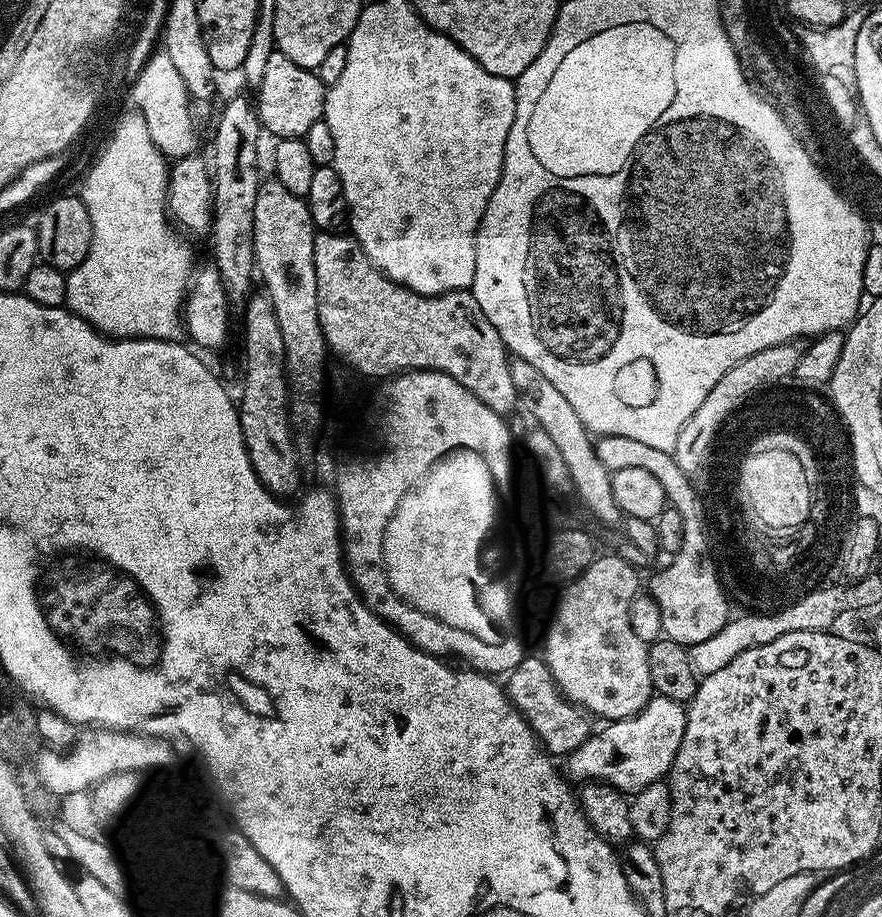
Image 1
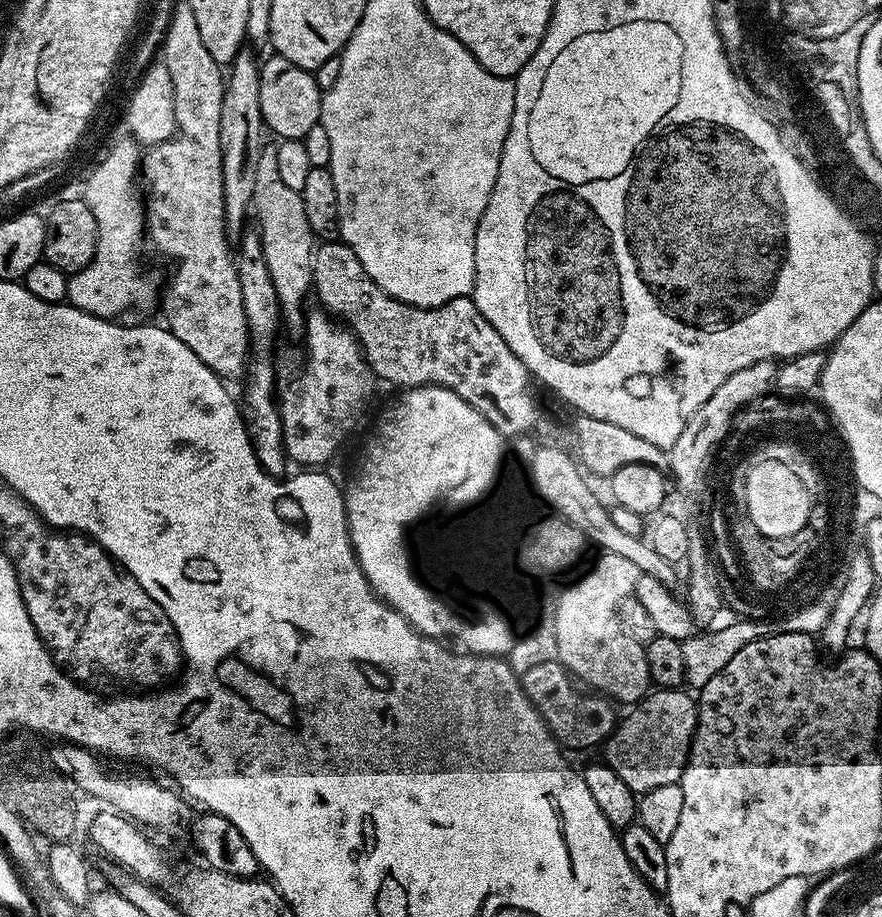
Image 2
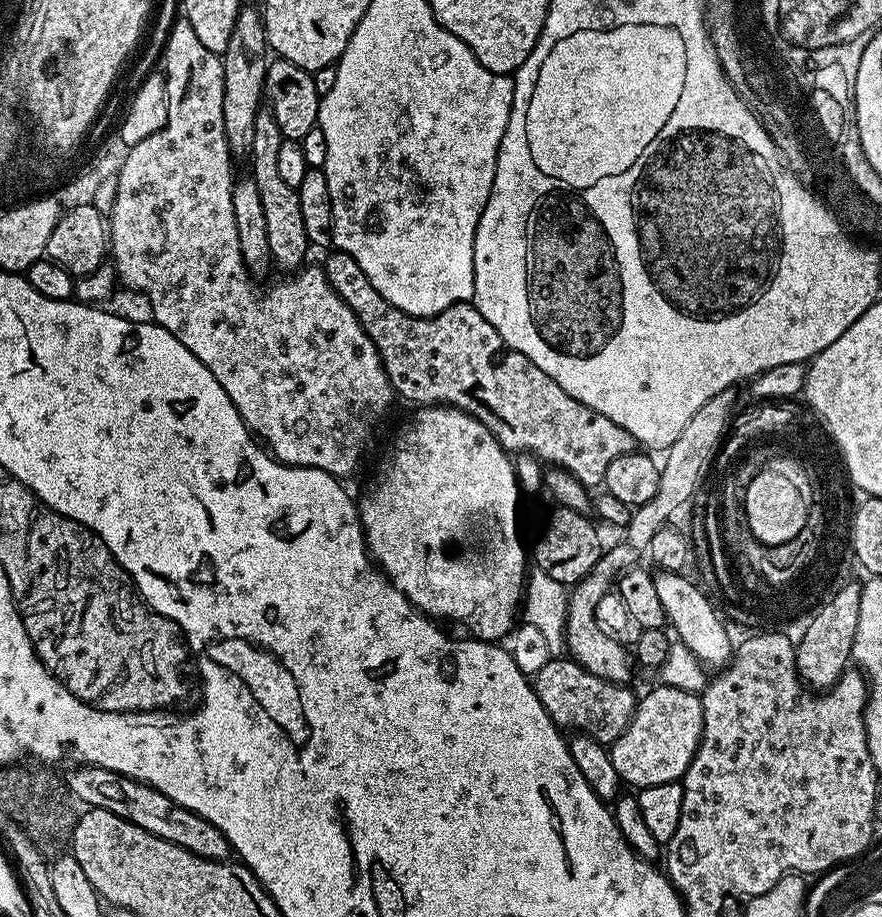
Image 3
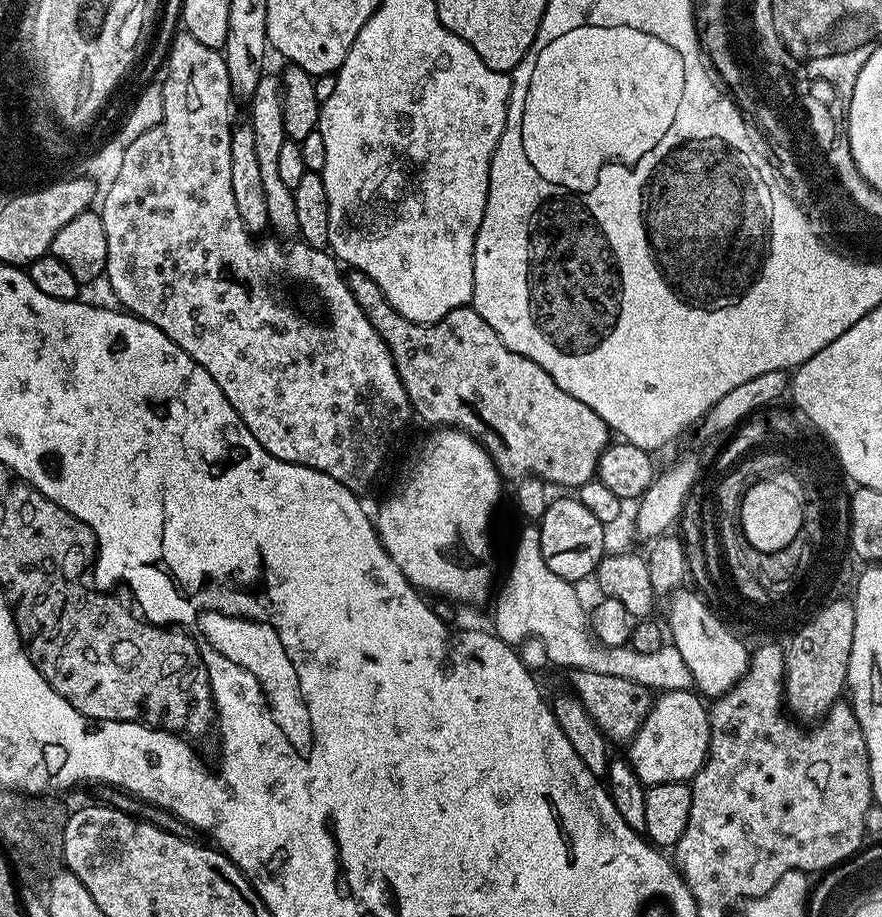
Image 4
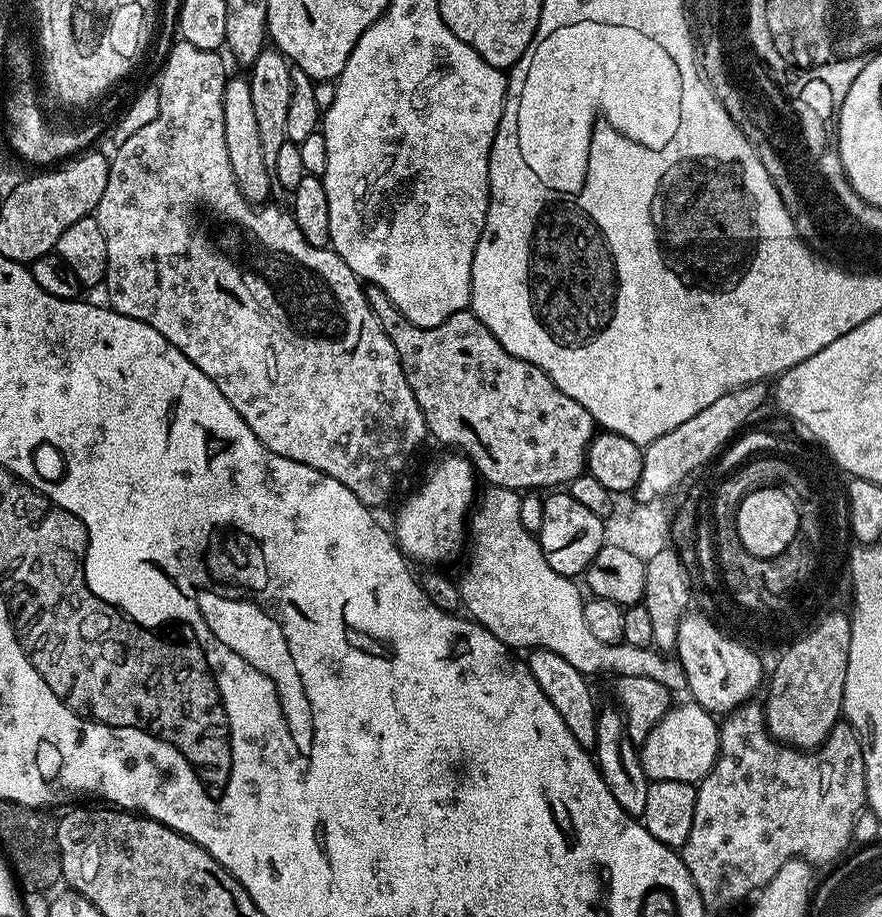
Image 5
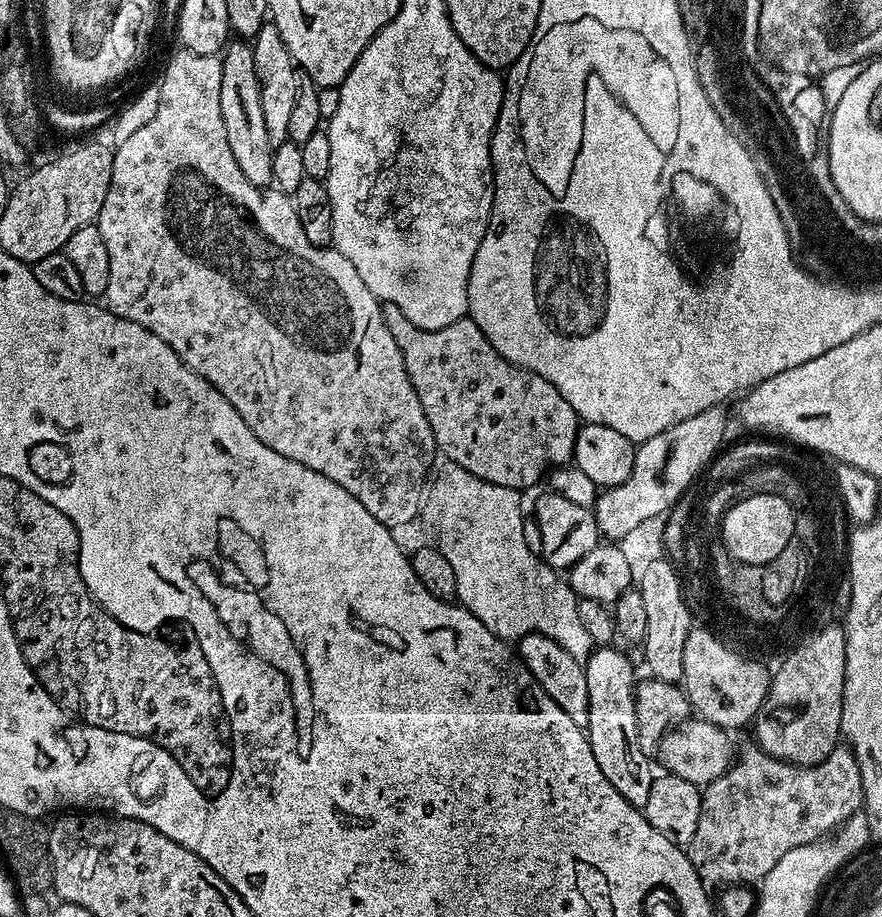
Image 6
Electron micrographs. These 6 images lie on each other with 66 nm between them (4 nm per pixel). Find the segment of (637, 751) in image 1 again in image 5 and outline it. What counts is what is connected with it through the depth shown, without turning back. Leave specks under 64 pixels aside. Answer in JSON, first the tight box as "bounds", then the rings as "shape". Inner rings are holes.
{"bounds":[639,703,720,785],"shape":[[[673,703],[668,713],[658,722],[658,726],[654,726],[654,730],[650,730],[646,742],[639,745],[640,761],[649,781],[665,780],[666,782],[686,782],[687,784],[699,785],[700,781],[706,778],[706,774],[710,774],[710,770],[718,758],[720,753],[720,725],[717,717],[700,704],[687,703]]]}

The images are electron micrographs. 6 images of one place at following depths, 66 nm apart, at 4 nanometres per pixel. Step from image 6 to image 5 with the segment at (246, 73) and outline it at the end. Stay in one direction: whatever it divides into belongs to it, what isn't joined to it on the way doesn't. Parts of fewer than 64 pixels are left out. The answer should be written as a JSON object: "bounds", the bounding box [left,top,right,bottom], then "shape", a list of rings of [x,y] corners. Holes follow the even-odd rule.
{"bounds":[222,75,274,206],"shape":[[[233,75],[224,87],[222,114],[226,126],[226,154],[230,157],[230,170],[234,170],[234,182],[238,182],[242,198],[257,206],[267,205],[268,195],[271,194],[272,188],[274,189],[274,177],[272,169],[266,166],[266,158],[262,158],[262,141],[258,139],[258,125],[250,98],[250,86],[243,75]]]}

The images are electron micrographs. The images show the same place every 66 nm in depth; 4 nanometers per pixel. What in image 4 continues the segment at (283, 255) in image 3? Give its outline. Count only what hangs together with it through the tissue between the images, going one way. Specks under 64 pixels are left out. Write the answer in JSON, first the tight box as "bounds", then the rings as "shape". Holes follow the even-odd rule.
{"bounds":[246,74,298,237],"shape":[[[266,74],[258,82],[254,94],[247,97],[248,116],[246,123],[250,130],[254,130],[254,151],[258,154],[258,167],[262,174],[262,187],[266,193],[266,214],[268,215],[269,229],[277,237],[295,237],[298,233],[298,218],[294,207],[292,188],[282,182],[278,175],[278,157],[282,146],[287,142],[286,126],[282,122],[282,86],[280,77],[276,74]]]}

